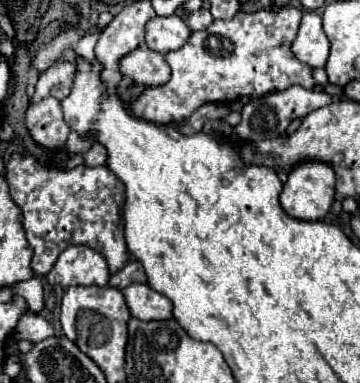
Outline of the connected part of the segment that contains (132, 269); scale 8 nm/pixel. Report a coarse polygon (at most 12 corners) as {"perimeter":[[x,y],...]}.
{"perimeter":[[130,260],[110,278],[110,286],[124,290],[128,284],[146,282],[144,268]]}

